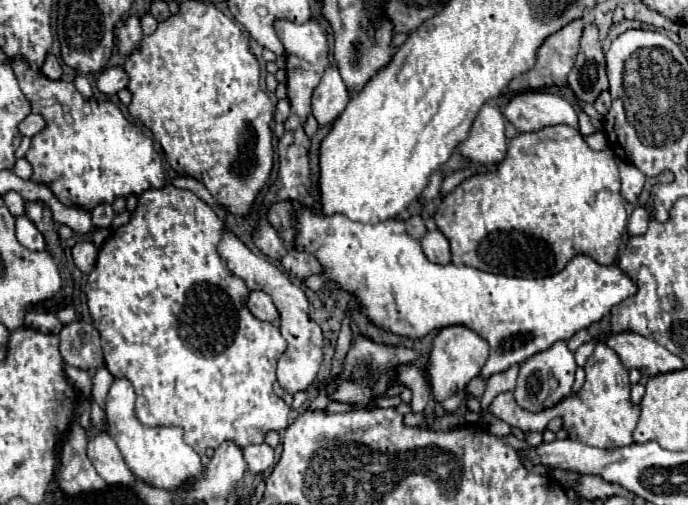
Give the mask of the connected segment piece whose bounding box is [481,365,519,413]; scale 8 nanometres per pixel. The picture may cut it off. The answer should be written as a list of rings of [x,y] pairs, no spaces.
[[[513,365],[509,367],[507,371],[503,373],[497,373],[497,375],[491,375],[487,381],[485,381],[485,393],[481,397],[481,411],[487,413],[489,409],[489,403],[503,391],[513,391],[515,389],[515,379],[517,379],[517,373],[519,373],[519,365]]]

